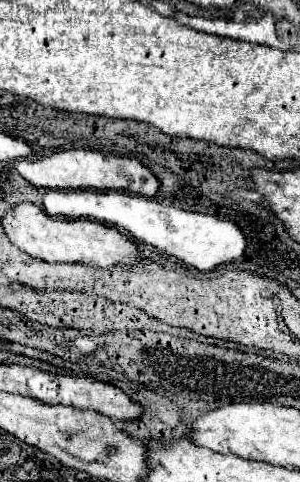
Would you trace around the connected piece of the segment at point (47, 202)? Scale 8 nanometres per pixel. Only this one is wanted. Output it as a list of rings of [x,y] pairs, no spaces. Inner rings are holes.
[[[48,190],[44,194],[44,206],[50,216],[60,218],[90,218],[116,228],[128,230],[134,238],[160,248],[162,252],[184,260],[198,270],[212,270],[218,264],[238,260],[246,250],[246,238],[234,222],[224,222],[214,216],[188,212],[172,206],[164,206],[156,200],[130,196],[122,192],[110,194],[88,194],[88,192],[58,192]]]

